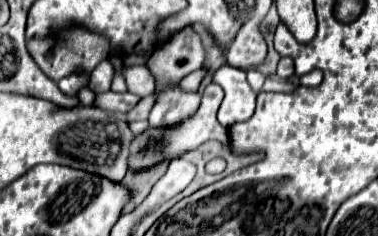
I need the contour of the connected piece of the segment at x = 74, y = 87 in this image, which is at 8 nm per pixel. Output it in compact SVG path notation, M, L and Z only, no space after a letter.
M75 73L75 75L69 75L69 77L61 79L57 85L59 85L59 89L61 89L65 95L77 95L77 91L79 91L81 87L89 85L89 77Z

